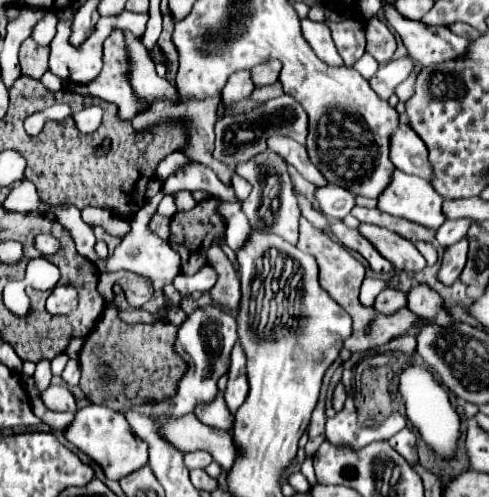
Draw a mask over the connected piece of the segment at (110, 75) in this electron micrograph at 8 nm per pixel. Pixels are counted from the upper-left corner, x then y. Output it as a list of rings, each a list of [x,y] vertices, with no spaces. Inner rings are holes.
[[[114,30],[114,33],[104,41],[104,57],[102,57],[102,61],[104,61],[104,67],[102,67],[100,75],[94,81],[90,81],[88,85],[72,85],[72,87],[68,87],[68,91],[78,93],[78,95],[86,95],[86,97],[98,97],[102,101],[110,101],[110,103],[118,105],[118,119],[124,121],[124,123],[130,123],[138,113],[146,111],[151,101],[144,99],[144,97],[138,97],[134,93],[132,85],[128,83],[128,77],[126,77],[128,49],[126,49],[126,39],[124,39],[124,33],[121,30]]]

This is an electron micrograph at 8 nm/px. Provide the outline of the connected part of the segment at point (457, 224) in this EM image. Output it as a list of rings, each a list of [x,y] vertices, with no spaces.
[[[468,219],[446,221],[446,223],[440,227],[440,231],[436,231],[436,241],[438,241],[438,245],[440,245],[442,249],[446,249],[446,247],[458,243],[460,239],[466,237],[466,231],[468,231],[470,225],[472,225],[472,221],[468,221]]]

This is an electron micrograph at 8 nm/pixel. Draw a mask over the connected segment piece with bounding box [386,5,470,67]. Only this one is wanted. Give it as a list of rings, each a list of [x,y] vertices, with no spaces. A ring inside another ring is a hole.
[[[394,5],[386,7],[388,23],[402,37],[408,47],[410,57],[420,61],[424,67],[456,59],[456,55],[464,55],[470,39],[454,35],[446,27],[424,27],[420,21],[408,21],[396,13]]]

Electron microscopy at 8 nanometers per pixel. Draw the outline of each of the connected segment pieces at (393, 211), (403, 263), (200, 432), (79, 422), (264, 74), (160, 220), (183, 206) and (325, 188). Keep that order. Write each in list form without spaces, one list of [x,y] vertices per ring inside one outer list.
[[[392,171],[392,183],[380,193],[378,209],[394,217],[402,217],[420,223],[430,229],[438,229],[446,217],[442,213],[442,197],[428,185],[426,179]]]
[[[360,223],[358,233],[366,237],[376,251],[388,259],[398,271],[420,271],[426,267],[426,259],[420,255],[420,251],[398,233],[392,233],[388,229],[382,229],[378,225]]]
[[[158,415],[152,419],[158,423],[158,435],[166,443],[170,443],[182,453],[206,451],[220,467],[224,467],[224,471],[230,471],[238,455],[232,433],[222,429],[212,429],[200,423],[194,415],[182,415],[182,417]]]
[[[90,403],[80,409],[66,429],[66,439],[76,445],[82,453],[86,453],[92,461],[96,461],[108,479],[120,481],[122,477],[142,469],[148,463],[148,445],[128,427],[128,421],[118,413],[102,405]]]
[[[272,59],[272,61],[266,61],[258,67],[252,67],[252,79],[254,79],[254,85],[268,85],[268,83],[274,83],[280,75],[280,61],[278,59]]]
[[[156,213],[156,215],[152,217],[150,229],[152,229],[160,239],[168,239],[168,235],[170,235],[170,217],[162,217],[162,215]]]
[[[188,191],[174,193],[174,197],[176,197],[176,207],[178,207],[178,211],[190,211],[190,209],[196,205],[196,201],[192,199],[192,195],[190,195]]]
[[[332,183],[316,187],[314,197],[318,201],[320,211],[328,217],[334,217],[334,219],[344,219],[352,211],[352,207],[356,205],[354,195],[348,189],[336,187]]]

